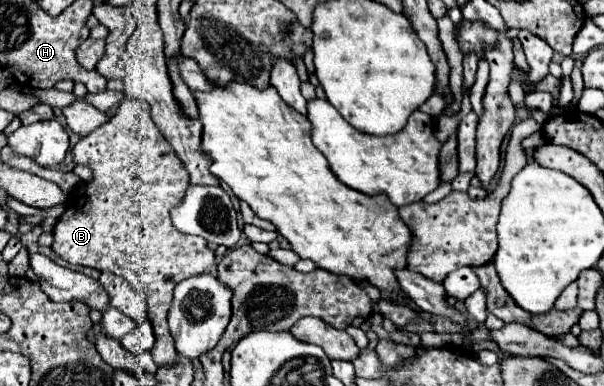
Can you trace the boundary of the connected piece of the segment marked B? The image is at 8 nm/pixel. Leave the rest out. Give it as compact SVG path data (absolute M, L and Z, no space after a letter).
M123 99L115 111L115 115L91 131L89 137L81 137L81 141L71 149L73 161L77 165L87 165L93 169L93 179L83 183L75 191L69 193L69 201L65 203L65 213L59 217L53 235L55 241L51 245L53 253L65 259L71 265L83 265L97 271L111 271L131 283L135 291L141 291L149 303L149 319L155 331L155 345L151 349L153 361L157 367L173 367L179 363L175 353L173 337L167 327L167 311L171 307L173 289L181 279L189 279L189 275L199 275L215 263L215 253L207 247L207 241L195 235L185 235L177 231L171 223L171 209L181 203L185 191L189 187L189 173L161 131L157 131L149 103L137 99Z

